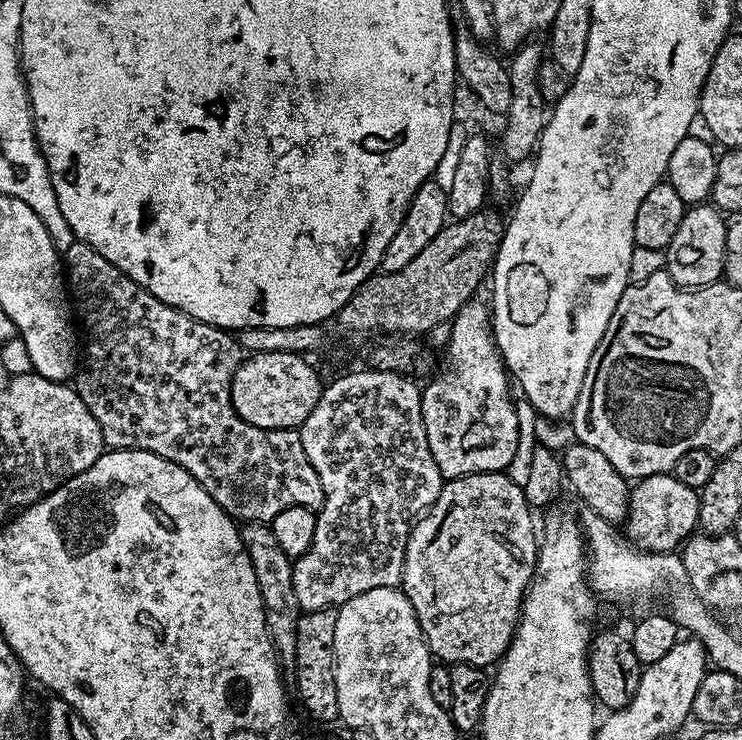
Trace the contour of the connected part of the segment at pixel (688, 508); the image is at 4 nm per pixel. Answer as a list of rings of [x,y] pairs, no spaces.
[[[669,473],[643,476],[631,485],[628,494],[628,515],[622,523],[622,532],[627,542],[643,552],[675,553],[697,531],[700,523],[700,494],[697,489],[678,482],[678,478]]]

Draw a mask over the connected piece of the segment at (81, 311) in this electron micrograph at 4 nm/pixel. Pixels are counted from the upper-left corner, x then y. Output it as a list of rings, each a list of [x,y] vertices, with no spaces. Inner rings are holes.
[[[73,242],[62,253],[62,268],[66,273],[66,287],[74,301],[75,315],[82,325],[82,363],[77,367],[74,387],[82,398],[82,402],[86,402],[86,410],[90,410],[90,414],[94,414],[94,418],[102,430],[105,445],[109,449],[140,448],[144,452],[152,452],[164,460],[182,466],[182,470],[189,472],[200,483],[202,490],[206,490],[206,494],[210,494],[210,498],[214,498],[214,502],[218,502],[222,511],[237,522],[268,524],[274,518],[278,518],[278,514],[282,514],[282,510],[290,510],[290,506],[306,506],[313,510],[318,510],[322,506],[324,501],[322,482],[318,482],[318,474],[314,470],[314,466],[310,466],[310,458],[306,458],[306,450],[302,446],[299,431],[295,428],[259,428],[243,420],[234,410],[232,379],[240,369],[246,352],[240,347],[239,339],[231,331],[215,328],[212,324],[195,320],[193,316],[187,316],[166,302],[154,298],[154,294],[150,294],[138,282],[134,282],[125,272],[120,272],[118,266],[106,262],[106,258],[102,258],[102,254],[98,254],[88,244]]]

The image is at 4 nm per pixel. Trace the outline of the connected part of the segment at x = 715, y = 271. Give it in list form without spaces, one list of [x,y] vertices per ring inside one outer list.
[[[705,202],[693,204],[682,218],[682,226],[678,226],[678,234],[670,238],[668,247],[663,249],[663,267],[668,276],[680,288],[704,288],[707,284],[715,284],[724,275],[724,255],[726,254],[725,213],[715,204]]]

